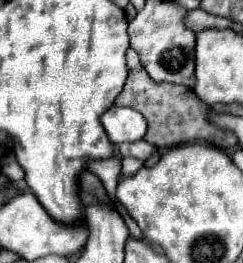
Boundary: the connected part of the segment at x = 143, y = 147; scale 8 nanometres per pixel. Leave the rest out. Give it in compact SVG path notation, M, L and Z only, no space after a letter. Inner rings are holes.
M141 139L141 141L133 143L133 145L119 145L119 155L121 157L135 157L139 161L149 159L155 151L157 151L157 147L151 145L151 143L147 143L145 139Z

